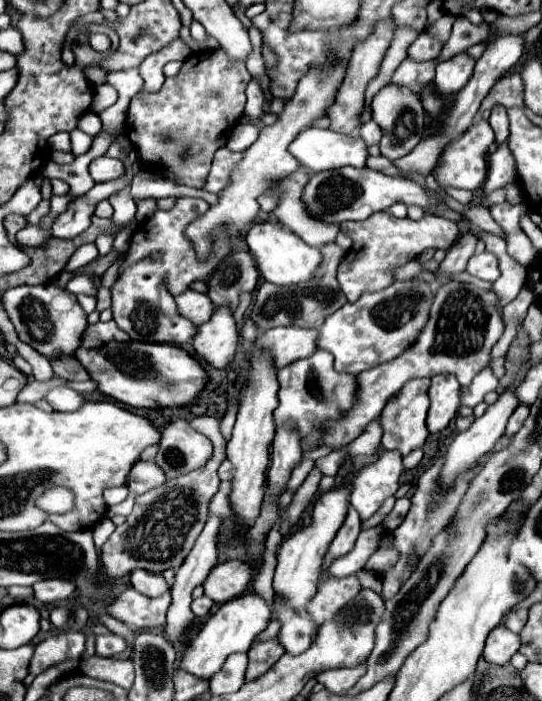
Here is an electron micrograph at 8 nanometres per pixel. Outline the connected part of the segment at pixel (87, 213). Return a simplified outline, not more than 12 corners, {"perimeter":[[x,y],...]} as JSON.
{"perimeter":[[130,179],[97,183],[55,219],[51,235],[73,239],[91,223],[95,205]]}

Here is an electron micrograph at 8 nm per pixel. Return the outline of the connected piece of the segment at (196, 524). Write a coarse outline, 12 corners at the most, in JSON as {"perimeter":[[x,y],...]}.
{"perimeter":[[215,417],[201,469],[137,497],[101,547],[109,577],[179,569],[219,489],[225,439]]}

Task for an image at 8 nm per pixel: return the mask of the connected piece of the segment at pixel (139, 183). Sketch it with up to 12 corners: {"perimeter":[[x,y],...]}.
{"perimeter":[[151,171],[133,177],[133,199],[202,198],[214,205],[218,195],[173,185]]}

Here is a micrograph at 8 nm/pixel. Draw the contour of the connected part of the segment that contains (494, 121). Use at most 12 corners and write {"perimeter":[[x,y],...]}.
{"perimeter":[[503,105],[491,109],[489,123],[495,141],[501,145],[509,137],[509,119]]}

